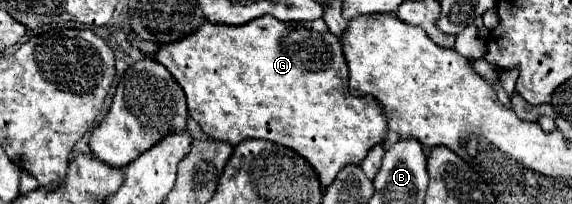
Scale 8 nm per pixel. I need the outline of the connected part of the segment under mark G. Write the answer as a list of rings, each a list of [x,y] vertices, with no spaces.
[[[260,16],[242,26],[212,24],[204,20],[196,34],[170,44],[160,44],[154,60],[168,68],[168,72],[182,86],[188,96],[188,112],[202,126],[202,130],[232,146],[248,138],[262,138],[288,146],[302,154],[312,168],[316,168],[322,188],[346,164],[360,164],[368,150],[384,142],[388,130],[380,106],[372,96],[354,96],[348,90],[348,64],[342,52],[342,42],[336,38],[322,18],[312,22],[280,22],[272,16]]]

